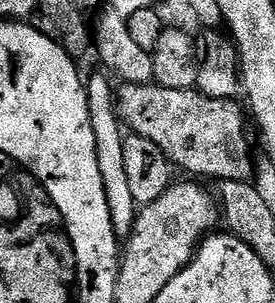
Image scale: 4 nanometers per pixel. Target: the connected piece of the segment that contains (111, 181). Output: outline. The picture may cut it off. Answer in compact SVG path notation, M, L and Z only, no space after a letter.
M105 74L102 75L94 75L86 83L88 117L92 121L92 134L96 137L96 161L100 165L100 181L104 181L104 193L108 199L108 213L116 234L125 237L134 228L136 204L128 186L128 176L124 166L126 135L116 106L116 91L113 86L110 88L109 81L111 82L111 80Z

